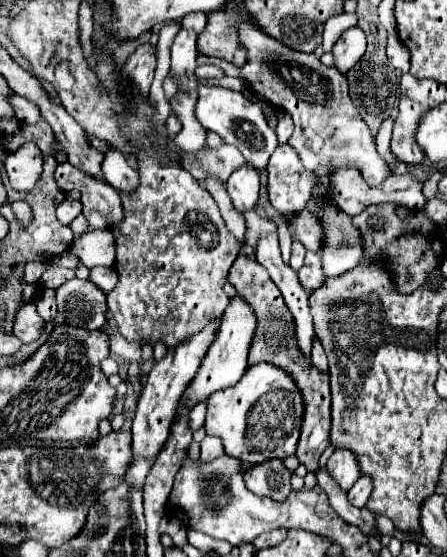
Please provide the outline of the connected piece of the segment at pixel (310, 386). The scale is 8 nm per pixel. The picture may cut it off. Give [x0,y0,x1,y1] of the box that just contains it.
[227,253,331,465]

